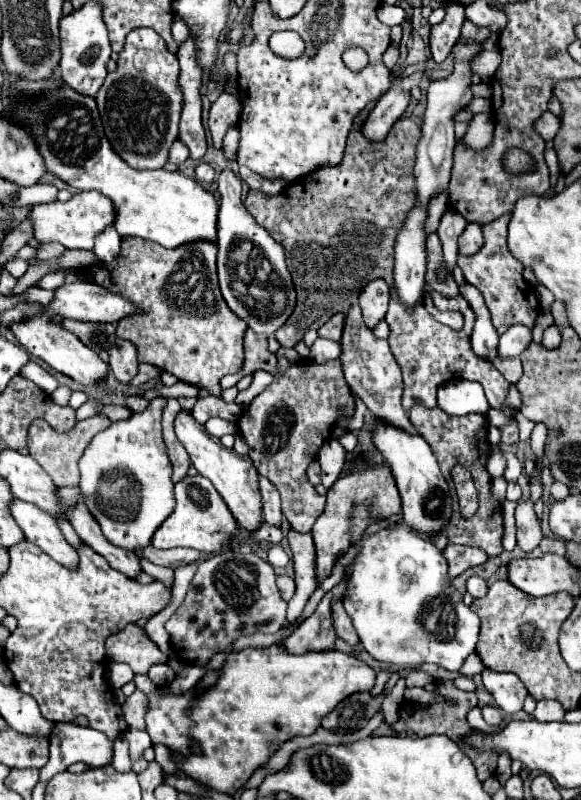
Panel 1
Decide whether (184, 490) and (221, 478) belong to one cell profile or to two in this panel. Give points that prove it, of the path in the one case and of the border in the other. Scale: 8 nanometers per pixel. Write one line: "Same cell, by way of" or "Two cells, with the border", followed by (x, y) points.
Two cells, with the border (199, 475), (211, 481), (214, 488), (221, 495), (222, 500), (227, 504), (229, 511), (233, 514), (234, 520), (237, 520), (238, 526), (242, 531)

